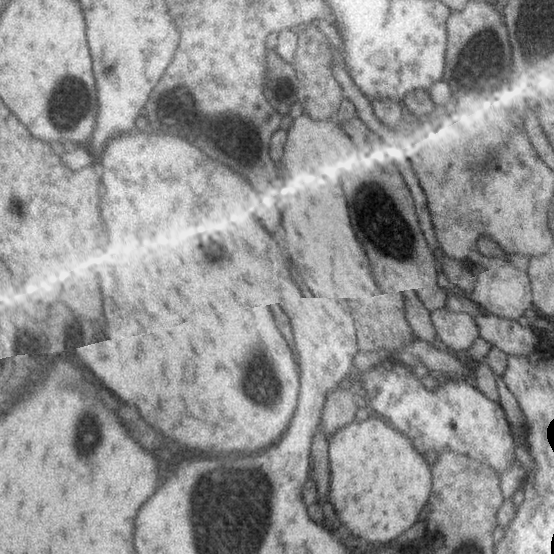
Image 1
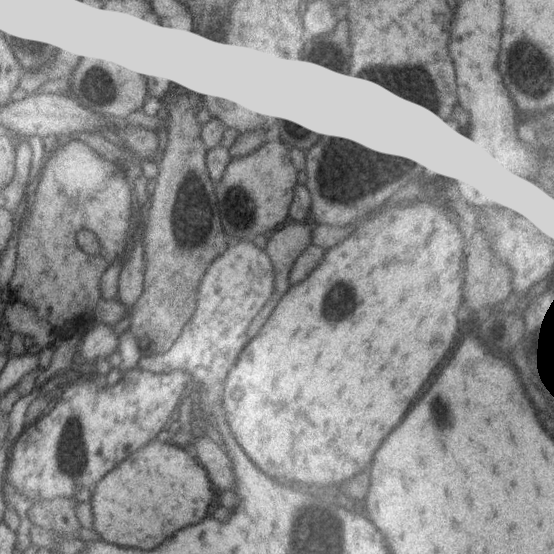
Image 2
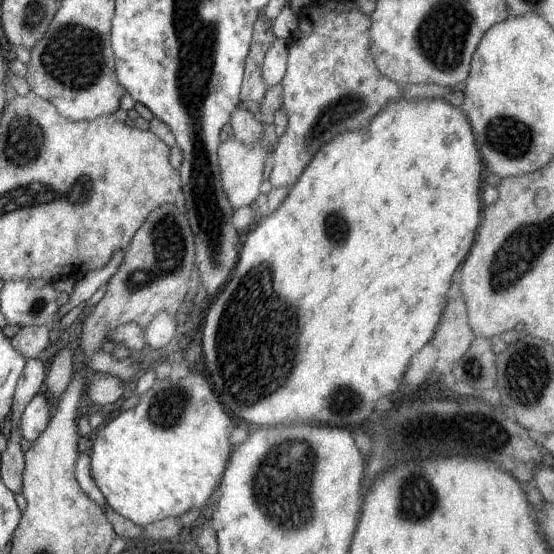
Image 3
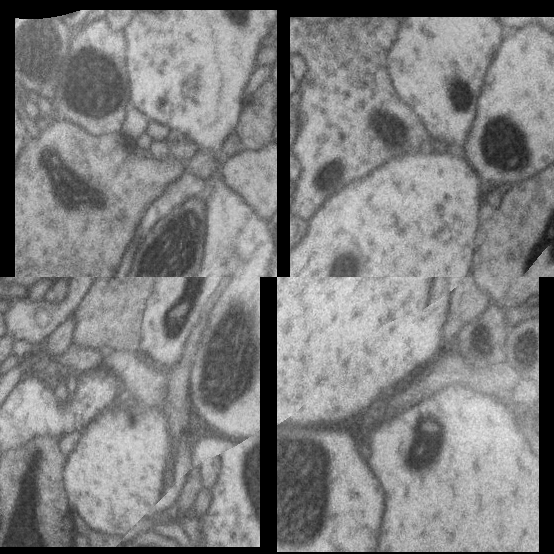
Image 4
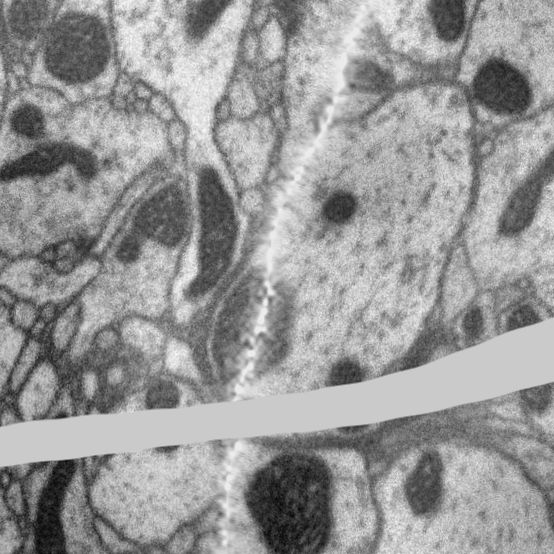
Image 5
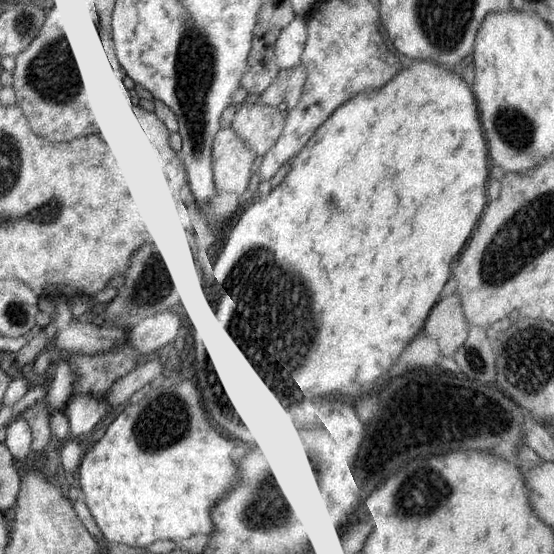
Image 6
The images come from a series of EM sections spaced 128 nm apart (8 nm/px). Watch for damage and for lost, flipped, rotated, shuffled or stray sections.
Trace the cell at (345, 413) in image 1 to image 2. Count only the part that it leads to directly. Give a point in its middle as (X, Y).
(219, 468)

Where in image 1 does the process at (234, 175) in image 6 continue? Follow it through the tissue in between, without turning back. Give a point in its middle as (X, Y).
(318, 155)

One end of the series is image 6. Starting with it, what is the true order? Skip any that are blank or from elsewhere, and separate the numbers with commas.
6, 3, 5, 4, 1, 2

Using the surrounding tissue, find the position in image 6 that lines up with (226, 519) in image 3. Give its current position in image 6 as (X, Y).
(207, 543)

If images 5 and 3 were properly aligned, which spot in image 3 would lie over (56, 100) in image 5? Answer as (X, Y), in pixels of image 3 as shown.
(62, 116)

